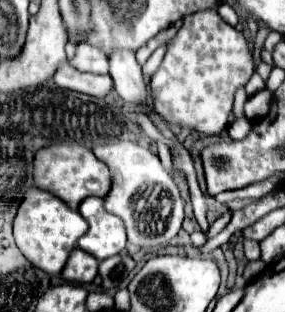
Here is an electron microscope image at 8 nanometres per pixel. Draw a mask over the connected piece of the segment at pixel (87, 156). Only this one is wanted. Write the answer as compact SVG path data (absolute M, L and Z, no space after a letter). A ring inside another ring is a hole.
M77 142L75 144L51 144L47 148L41 148L35 156L33 180L35 180L37 188L43 188L43 190L55 194L71 210L77 210L81 200L85 200L87 196L103 198L107 194L107 190L111 188L111 176L109 176L107 166L103 162L99 162L87 146L81 146Z

